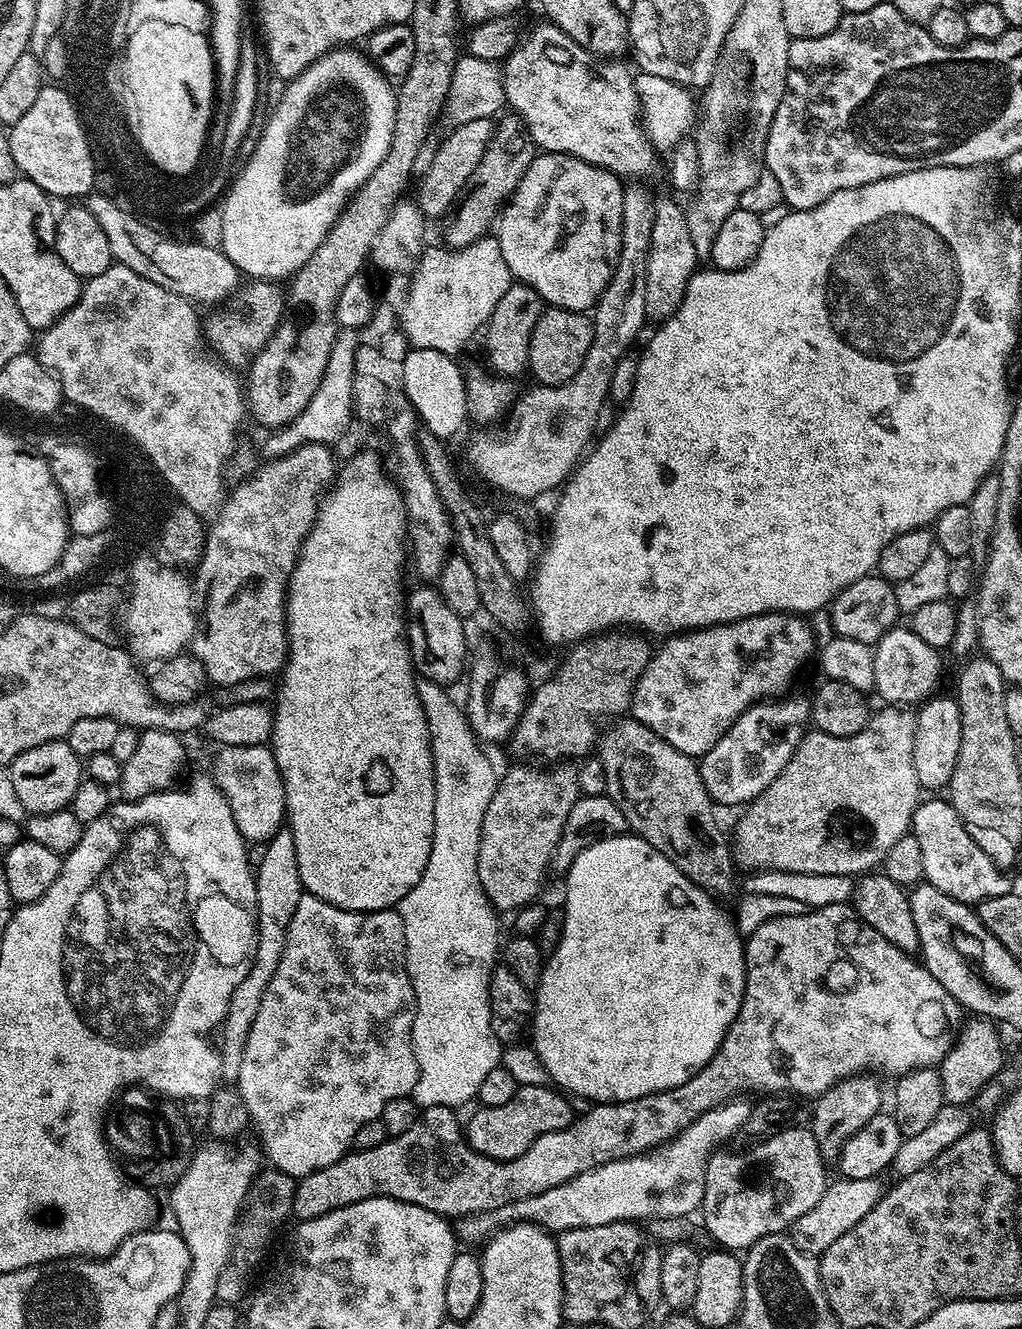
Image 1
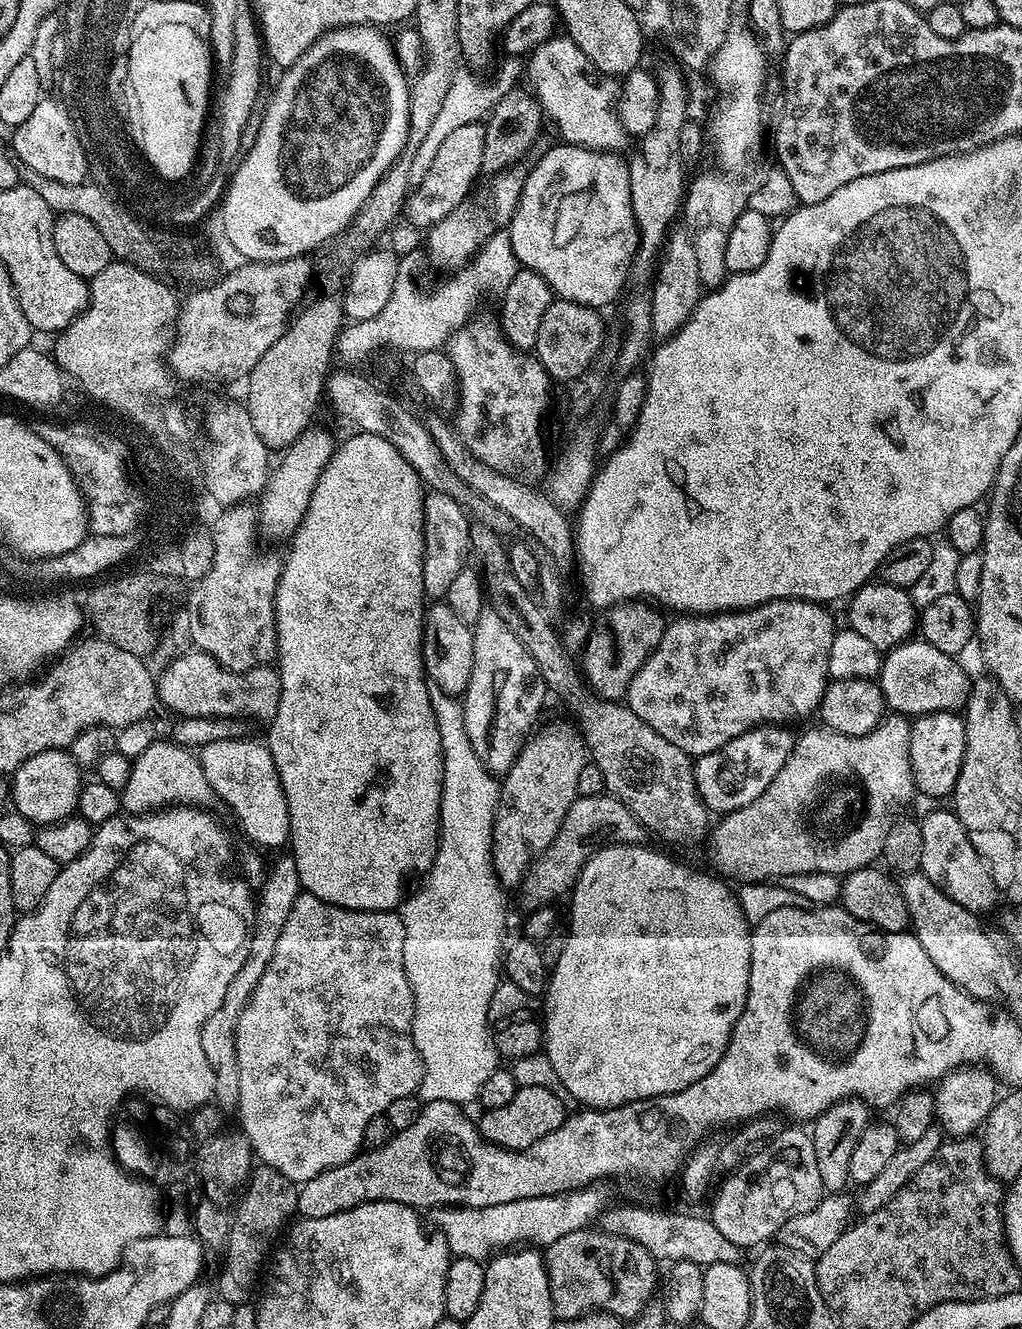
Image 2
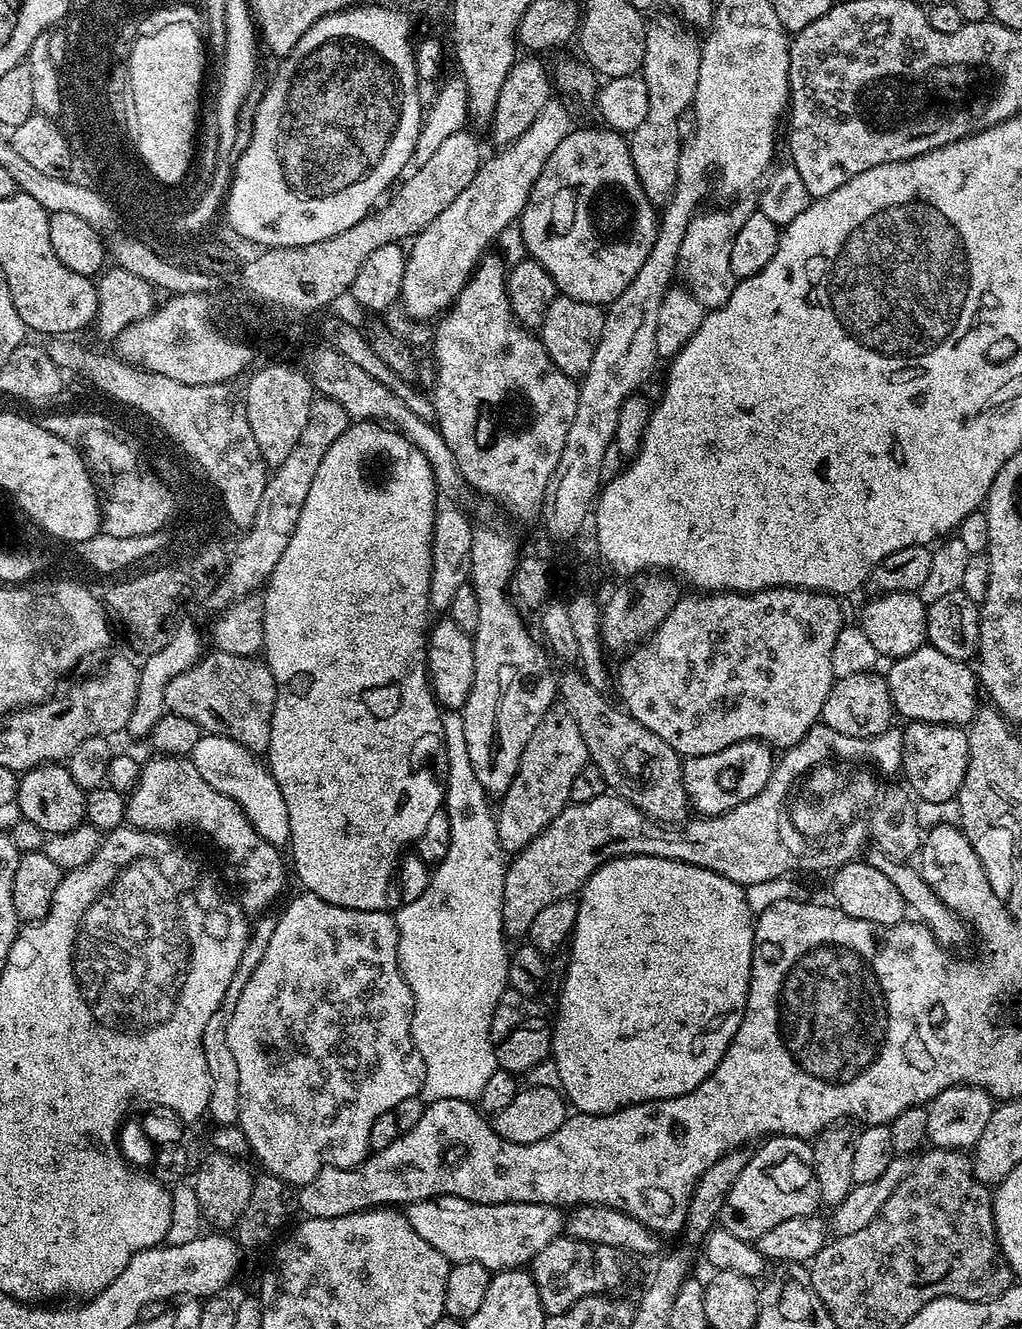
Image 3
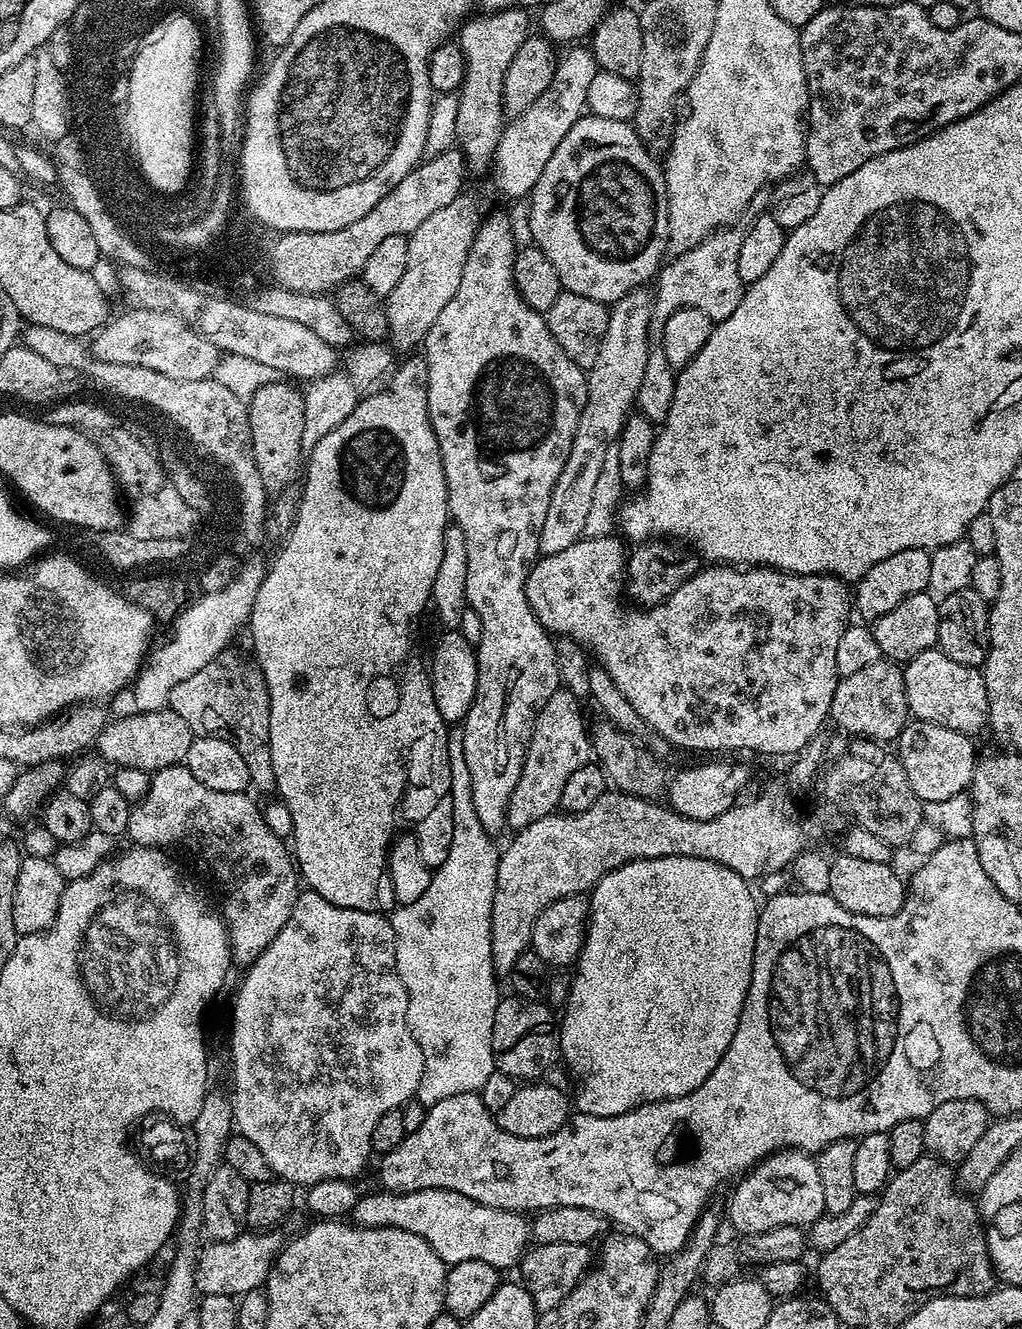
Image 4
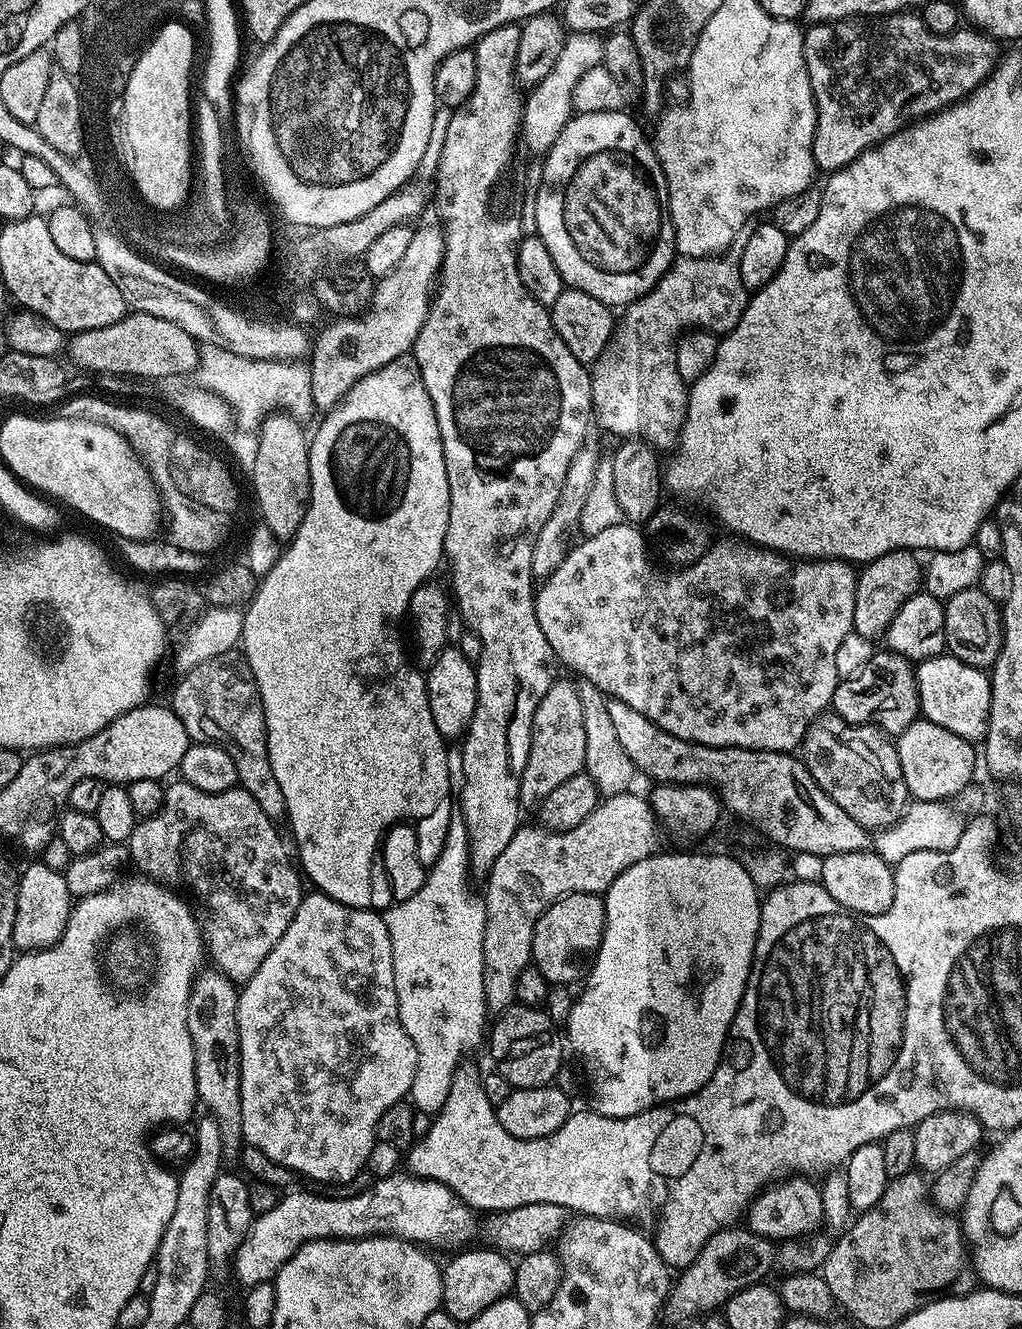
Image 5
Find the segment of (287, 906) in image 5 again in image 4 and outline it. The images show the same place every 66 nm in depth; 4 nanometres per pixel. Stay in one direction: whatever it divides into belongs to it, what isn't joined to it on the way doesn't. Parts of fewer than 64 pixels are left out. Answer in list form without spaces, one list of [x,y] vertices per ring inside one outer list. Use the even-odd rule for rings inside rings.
[[[183,763],[170,765],[152,773],[150,790],[146,798],[142,798],[142,802],[133,807],[126,833],[127,839],[132,839],[129,841],[133,845],[142,848],[193,848],[200,852],[201,862],[212,871],[212,876],[224,895],[222,915],[228,926],[228,944],[232,947],[233,961],[241,966],[253,964],[264,953],[266,946],[270,946],[270,942],[278,938],[282,926],[286,926],[292,916],[294,902],[302,891],[298,869],[289,845],[288,848],[284,845],[287,843],[279,832],[270,830],[261,805],[256,805],[248,795],[247,791],[210,790],[210,786],[202,786],[202,782],[198,782],[198,778],[194,778],[194,774],[190,774],[190,770]]]

